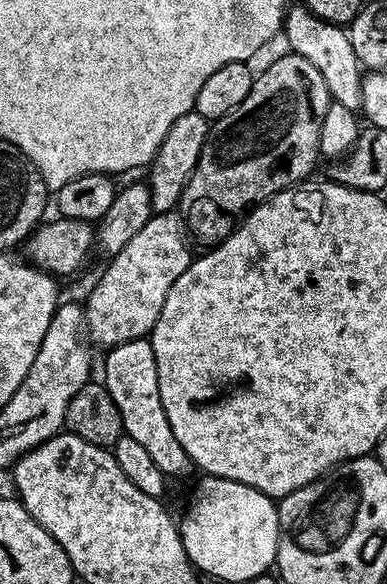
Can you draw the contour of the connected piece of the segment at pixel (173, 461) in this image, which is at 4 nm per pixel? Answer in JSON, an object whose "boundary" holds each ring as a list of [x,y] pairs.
{"boundary":[[[147,338],[131,339],[111,348],[104,359],[104,387],[114,397],[114,405],[118,405],[118,413],[122,413],[122,425],[125,435],[134,437],[134,441],[146,448],[146,454],[169,477],[193,474],[194,468],[186,449],[174,437],[174,429],[170,429],[170,421],[166,421],[166,413],[160,404],[158,393],[158,365],[154,361],[154,349]]]}

